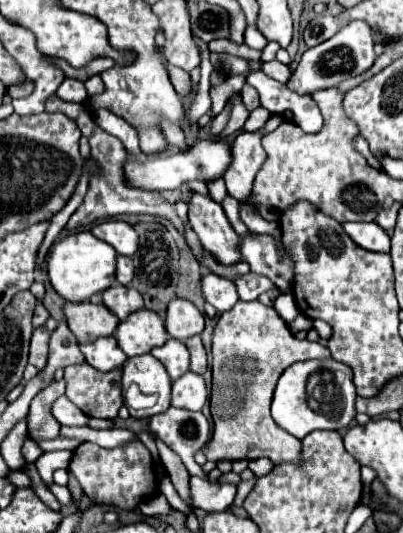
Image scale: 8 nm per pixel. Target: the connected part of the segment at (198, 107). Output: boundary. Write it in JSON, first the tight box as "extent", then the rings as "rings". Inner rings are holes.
{"extent":[188,57,214,121],"rings":[[[206,57],[206,63],[200,63],[202,67],[202,77],[200,77],[200,85],[198,85],[198,91],[196,91],[196,97],[188,109],[188,121],[198,121],[204,113],[210,111],[210,73],[214,71],[210,59]]]}

